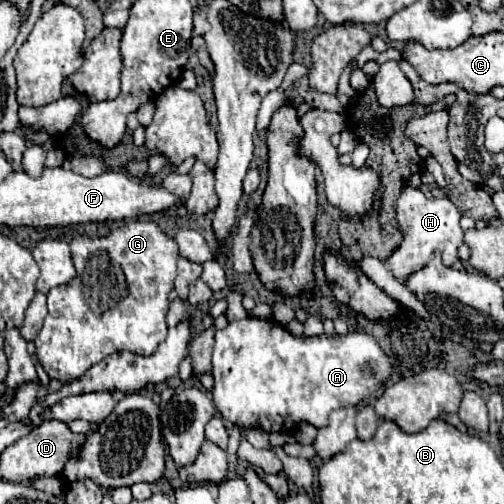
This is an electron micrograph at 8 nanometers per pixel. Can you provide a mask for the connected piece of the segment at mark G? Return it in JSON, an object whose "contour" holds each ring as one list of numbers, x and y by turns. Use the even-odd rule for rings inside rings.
{"contour":[[139,220,115,228,105,238,77,236,69,246,77,276,69,284,57,286,47,294,49,314,43,330,35,338,35,356,39,358,47,376,63,384,79,380,91,366,99,364,113,352,129,350,139,356,151,356,157,350,159,342,167,338,165,314,169,308,169,292,173,290,179,258,177,242,171,236,167,236,155,222]]}

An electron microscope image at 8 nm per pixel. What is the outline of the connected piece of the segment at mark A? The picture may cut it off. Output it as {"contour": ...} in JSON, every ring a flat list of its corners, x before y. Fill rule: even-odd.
{"contour":[[247,316,229,322,227,328,217,330,213,350,213,402,221,416,239,428,261,428,265,432,293,434,303,422,323,428,329,412,343,406,357,406,369,398,393,374,393,362,381,350,379,342,367,332,347,332,345,336,295,336,275,320,261,320]]}

